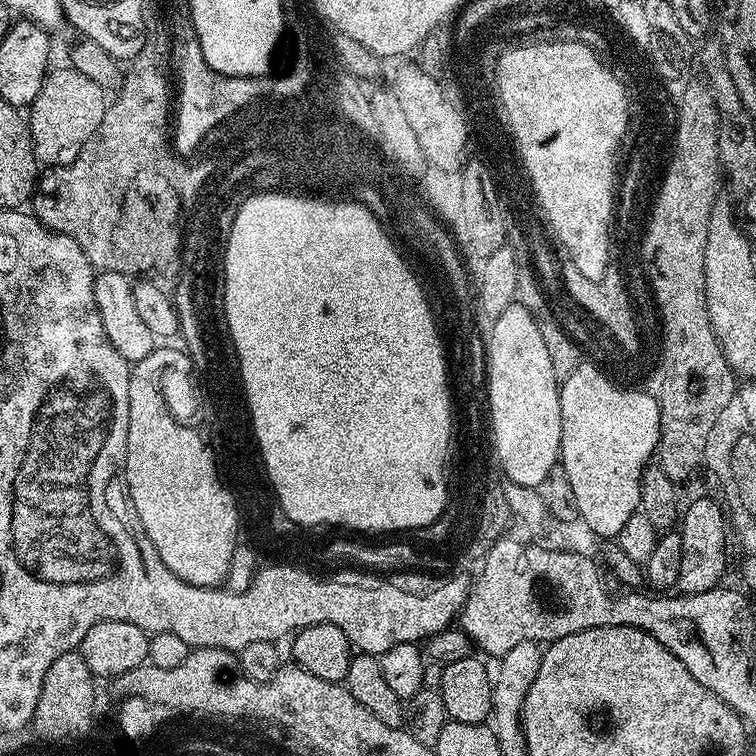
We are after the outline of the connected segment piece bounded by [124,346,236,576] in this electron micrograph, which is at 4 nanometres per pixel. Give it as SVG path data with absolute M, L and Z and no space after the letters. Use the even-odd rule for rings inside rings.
M168 346L157 347L155 352L146 354L146 358L142 358L130 368L130 426L124 463L124 482L128 499L132 501L132 509L138 514L150 542L154 542L158 558L162 558L162 562L176 576L186 574L184 568L186 534L210 530L212 528L210 520L218 520L216 524L222 522L224 530L229 532L236 525L236 512L232 512L232 500L224 496L224 488L216 484L216 476L212 476L212 468L208 468L208 456L204 456L200 440L196 440L192 432L176 428L176 424L168 420L164 404L160 404L160 392L156 392L156 372L160 372L160 364L164 364L164 360L168 360Z

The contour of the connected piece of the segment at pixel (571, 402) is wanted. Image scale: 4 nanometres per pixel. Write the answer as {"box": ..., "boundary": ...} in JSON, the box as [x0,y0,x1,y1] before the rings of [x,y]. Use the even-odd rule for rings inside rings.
{"box":[559,373,660,537],"boundary":[[[573,373],[560,384],[560,409],[562,442],[559,463],[564,477],[570,482],[570,490],[574,490],[580,520],[596,536],[619,537],[622,526],[626,526],[626,521],[639,509],[642,474],[660,446],[656,410],[594,410],[592,380],[582,380],[582,374]]]}

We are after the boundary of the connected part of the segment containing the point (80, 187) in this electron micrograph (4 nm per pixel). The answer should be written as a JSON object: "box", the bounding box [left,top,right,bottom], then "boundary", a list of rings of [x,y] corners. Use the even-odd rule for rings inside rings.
{"box":[30,42,203,294],"boundary":[[[152,42],[145,43],[144,49],[139,56],[135,57],[134,63],[131,65],[133,68],[129,72],[127,69],[126,75],[115,93],[116,101],[113,99],[109,103],[98,130],[86,142],[82,154],[78,154],[78,158],[74,158],[74,162],[69,164],[49,167],[45,171],[48,173],[45,176],[43,173],[39,177],[38,190],[32,193],[30,208],[50,230],[64,232],[70,238],[74,238],[74,242],[78,242],[78,246],[82,246],[82,254],[86,254],[93,269],[102,272],[117,272],[129,278],[152,280],[159,288],[165,288],[169,294],[172,294],[175,290],[172,280],[176,280],[176,232],[180,232],[180,208],[184,208],[184,204],[188,204],[188,198],[192,196],[192,192],[196,192],[196,184],[200,184],[203,172],[190,171],[182,167],[182,162],[176,157],[173,145],[170,143],[170,100],[168,104],[168,80],[164,77],[163,70],[160,69],[163,64],[164,56],[160,53],[159,46]]]}

